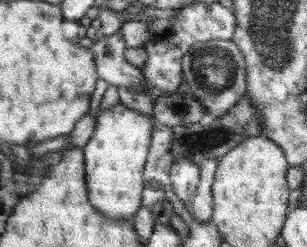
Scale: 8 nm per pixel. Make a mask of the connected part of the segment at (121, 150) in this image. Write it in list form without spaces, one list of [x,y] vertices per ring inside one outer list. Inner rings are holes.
[[[119,103],[98,114],[96,128],[82,148],[86,158],[87,197],[96,210],[108,218],[130,219],[139,212],[144,178],[142,170],[152,144],[154,116],[142,115]]]

